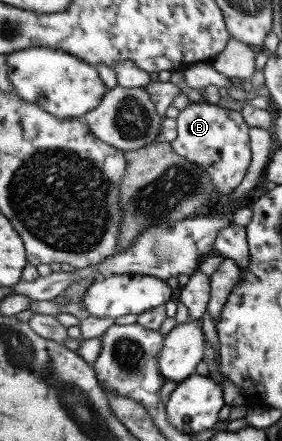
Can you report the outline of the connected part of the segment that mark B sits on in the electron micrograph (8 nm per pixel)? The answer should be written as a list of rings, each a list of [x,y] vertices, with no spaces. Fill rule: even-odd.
[[[192,102],[179,112],[178,136],[172,146],[179,155],[189,159],[211,176],[217,196],[230,195],[247,177],[252,165],[250,125],[241,111],[224,109],[207,102]]]

